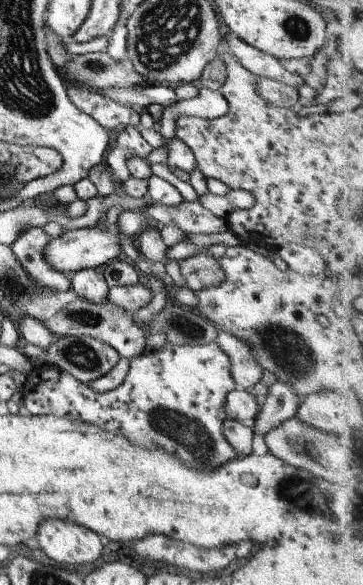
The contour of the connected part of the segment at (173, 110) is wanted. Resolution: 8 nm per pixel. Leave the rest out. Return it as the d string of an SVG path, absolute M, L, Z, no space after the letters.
M203 86L198 87L195 97L188 100L177 100L162 109L159 131L152 127L140 128L139 134L152 147L146 157L148 166L155 163L166 164L166 141L174 136L175 120L179 116L197 116L206 120L225 115L228 105L222 96L221 90L210 90Z

